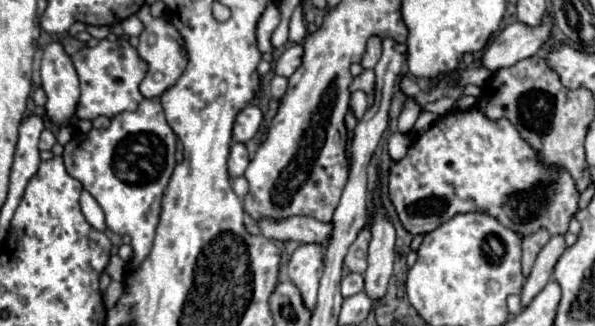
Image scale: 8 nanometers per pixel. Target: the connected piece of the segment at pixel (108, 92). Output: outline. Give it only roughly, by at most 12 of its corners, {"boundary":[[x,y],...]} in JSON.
{"boundary":[[101,40],[71,60],[75,120],[137,110],[147,64],[127,40]]}

